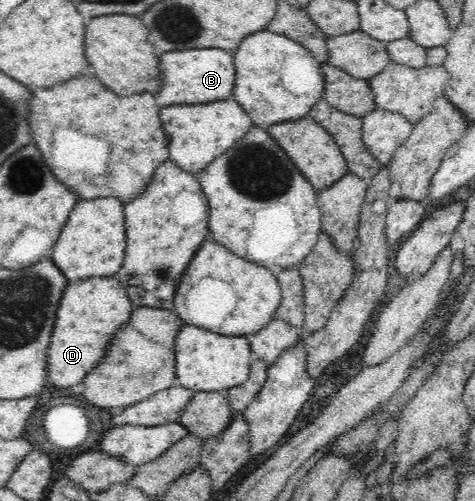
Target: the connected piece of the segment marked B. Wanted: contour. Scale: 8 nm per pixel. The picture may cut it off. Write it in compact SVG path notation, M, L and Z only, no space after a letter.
M209 48L181 50L181 52L161 52L159 60L163 66L165 86L155 96L159 106L199 105L200 103L223 101L234 94L237 69L233 52L223 49Z

